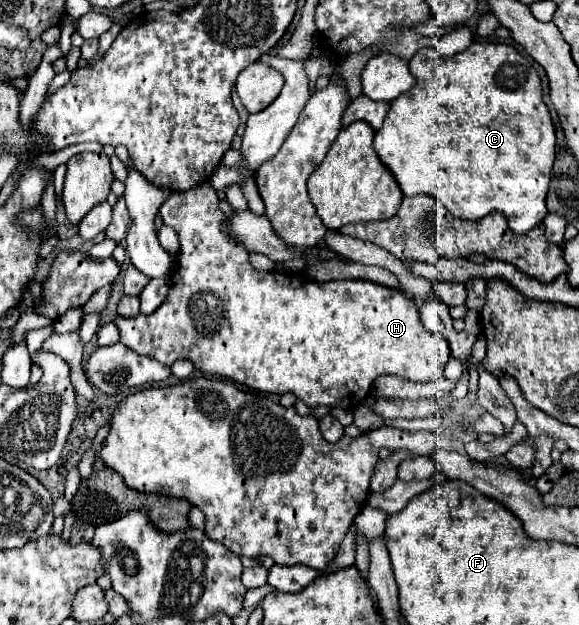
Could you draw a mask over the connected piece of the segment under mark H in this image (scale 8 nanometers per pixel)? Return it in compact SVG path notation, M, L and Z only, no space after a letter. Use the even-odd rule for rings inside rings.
M208 182L184 192L172 192L162 204L160 216L166 226L172 226L178 232L180 256L172 276L170 294L152 316L116 316L114 320L120 330L120 342L134 352L152 356L164 366L188 358L202 372L230 378L260 392L294 392L310 408L356 408L368 396L370 384L384 374L394 374L410 382L430 382L444 376L450 356L448 340L424 328L416 304L398 288L368 280L314 282L274 270L254 270L248 262L244 244L236 244L236 240L224 234L228 220L220 210L216 190Z

